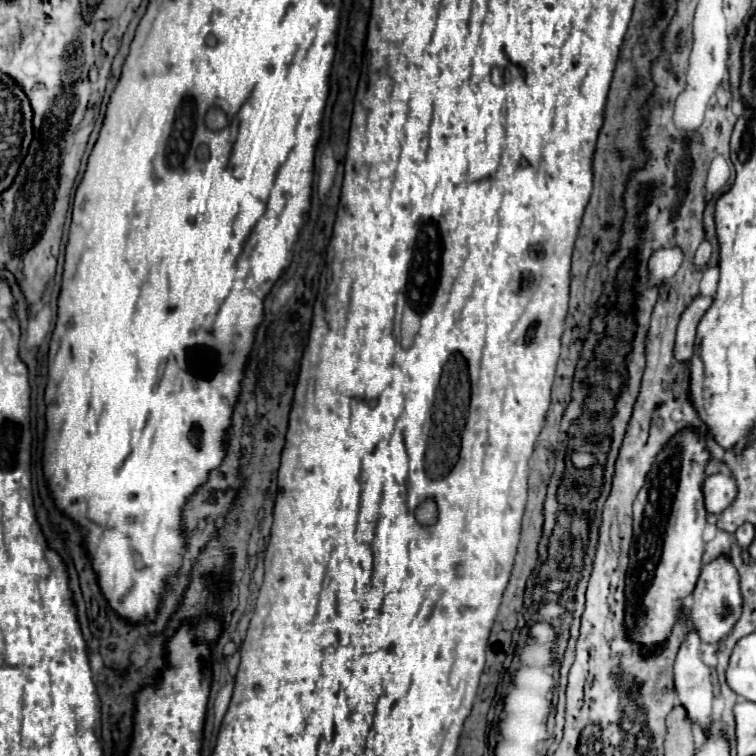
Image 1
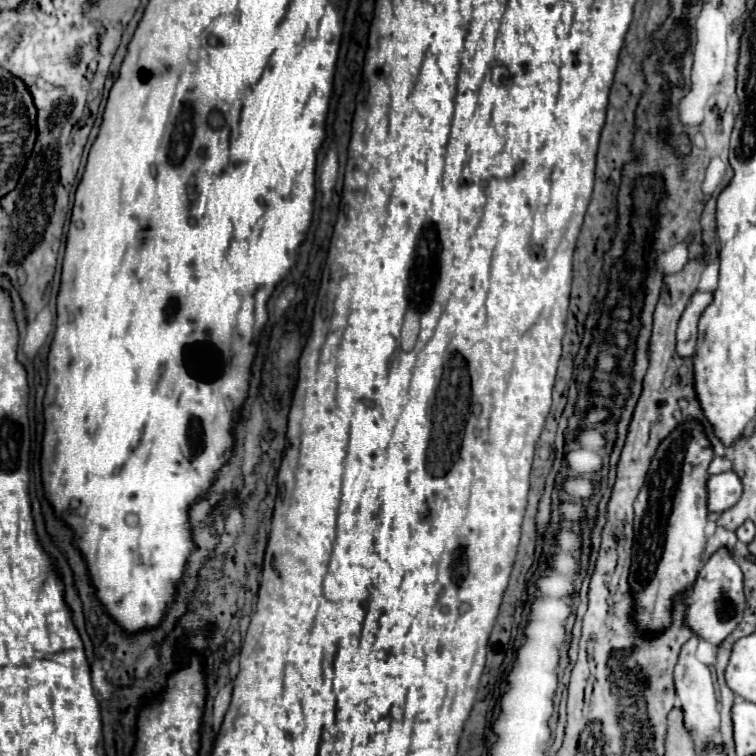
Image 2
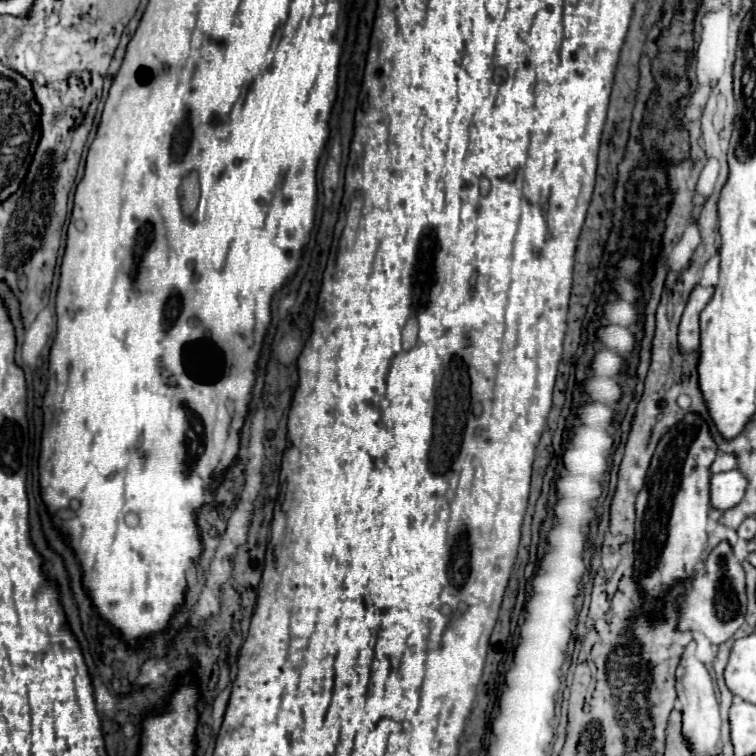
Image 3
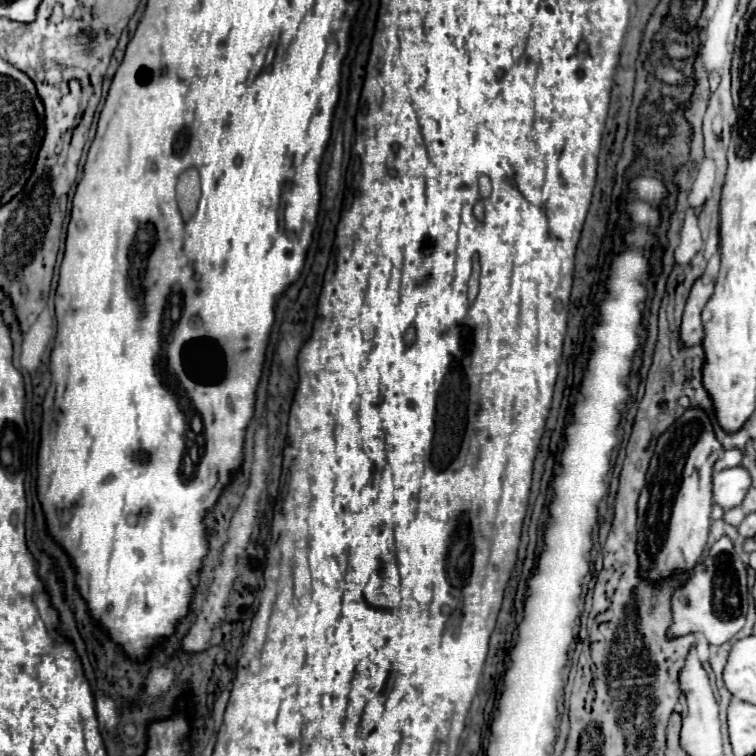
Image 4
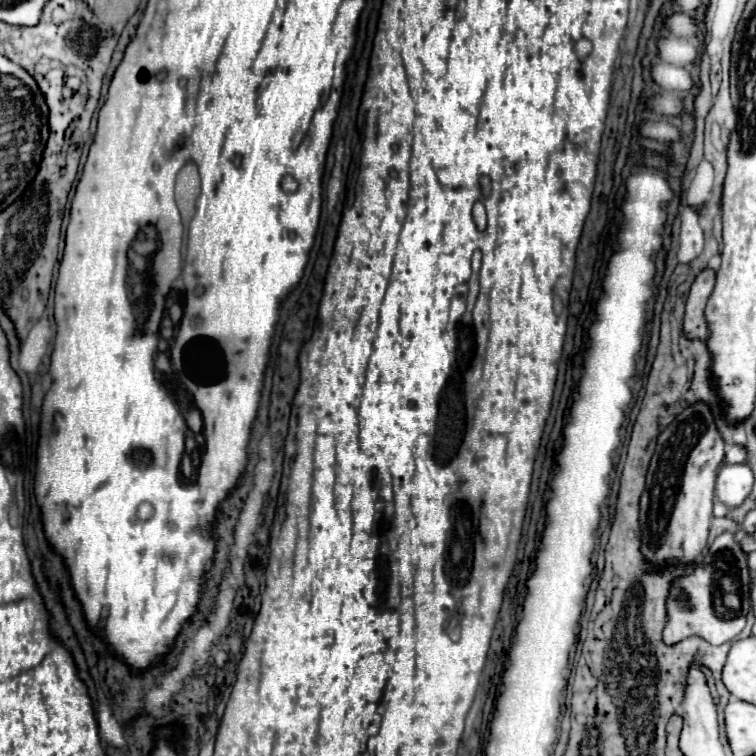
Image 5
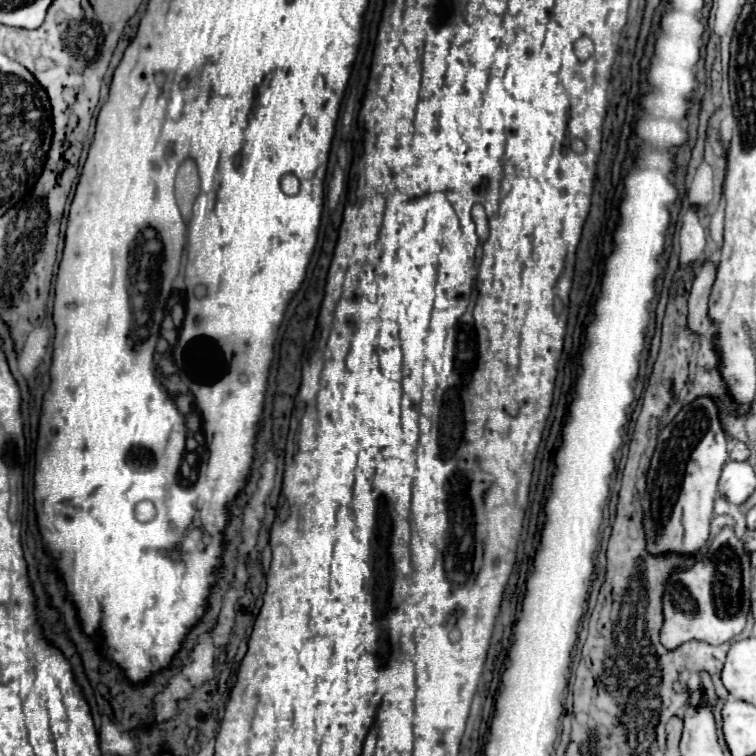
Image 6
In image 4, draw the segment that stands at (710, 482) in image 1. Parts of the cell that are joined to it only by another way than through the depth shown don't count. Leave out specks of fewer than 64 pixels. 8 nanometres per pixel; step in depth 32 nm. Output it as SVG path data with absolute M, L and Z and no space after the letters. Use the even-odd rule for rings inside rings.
M742 466L722 470L712 478L712 500L714 504L730 510L738 506L750 488L750 474Z

